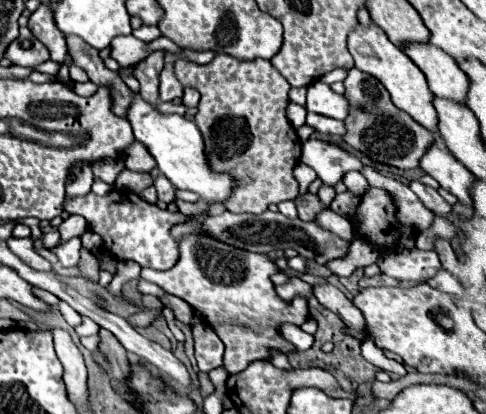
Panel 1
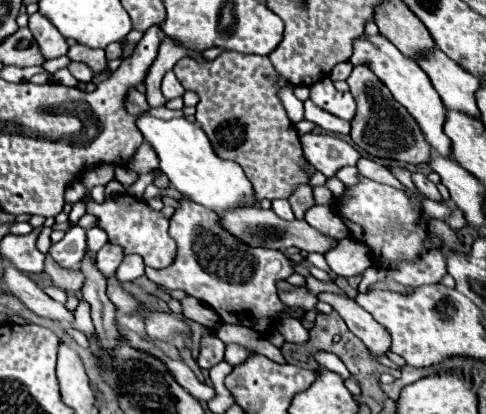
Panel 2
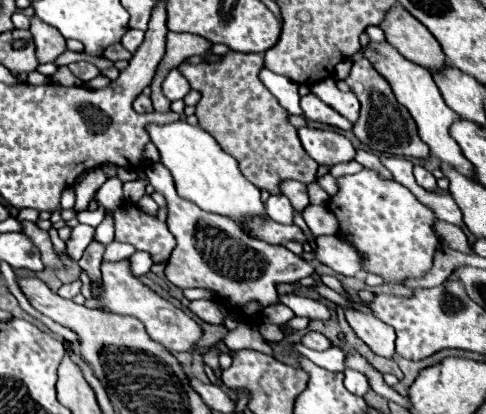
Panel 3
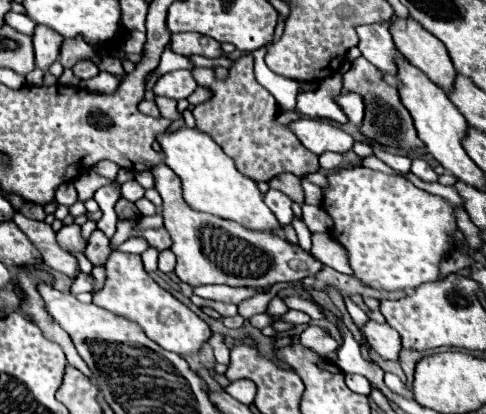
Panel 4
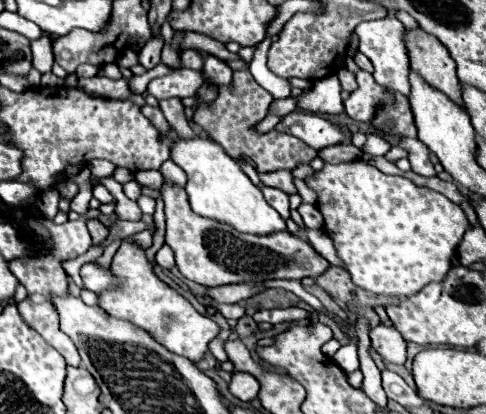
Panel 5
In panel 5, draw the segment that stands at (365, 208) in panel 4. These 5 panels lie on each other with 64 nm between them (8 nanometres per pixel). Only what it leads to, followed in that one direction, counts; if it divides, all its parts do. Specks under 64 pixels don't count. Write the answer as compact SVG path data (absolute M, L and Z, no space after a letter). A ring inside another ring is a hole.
M362 160L346 164L326 164L316 176L306 178L318 194L318 208L324 216L324 230L332 238L338 256L344 260L356 286L384 296L408 298L430 282L440 282L454 262L456 248L470 222L462 208L444 194L430 188L418 188L402 176L388 176Z

